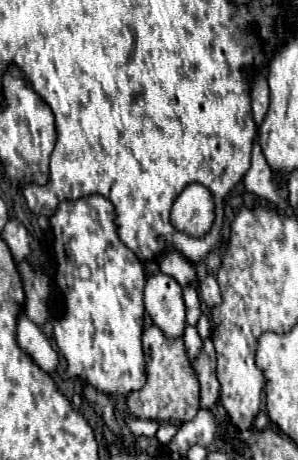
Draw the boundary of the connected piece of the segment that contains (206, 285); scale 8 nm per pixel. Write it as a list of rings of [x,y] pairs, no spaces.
[[[207,275],[203,281],[199,281],[199,295],[209,309],[213,309],[221,303],[221,291],[219,291],[219,285],[213,275]]]

